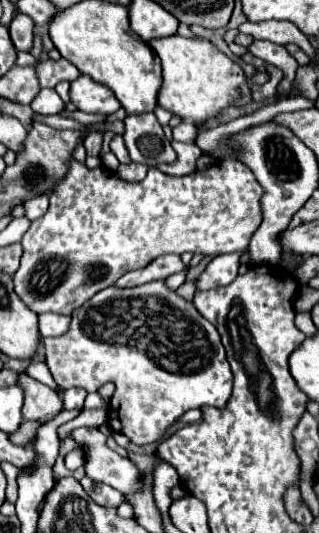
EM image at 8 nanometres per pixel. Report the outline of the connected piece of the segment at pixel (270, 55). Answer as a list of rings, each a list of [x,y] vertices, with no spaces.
[[[253,40],[253,44],[247,46],[247,50],[249,50],[253,56],[257,56],[257,58],[261,58],[261,60],[283,70],[285,78],[279,82],[277,94],[281,94],[281,90],[289,90],[289,86],[293,84],[293,78],[295,78],[295,72],[297,72],[297,68],[299,68],[299,64],[297,64],[297,60],[285,50],[285,46],[273,44],[273,42],[269,42],[269,40]]]

